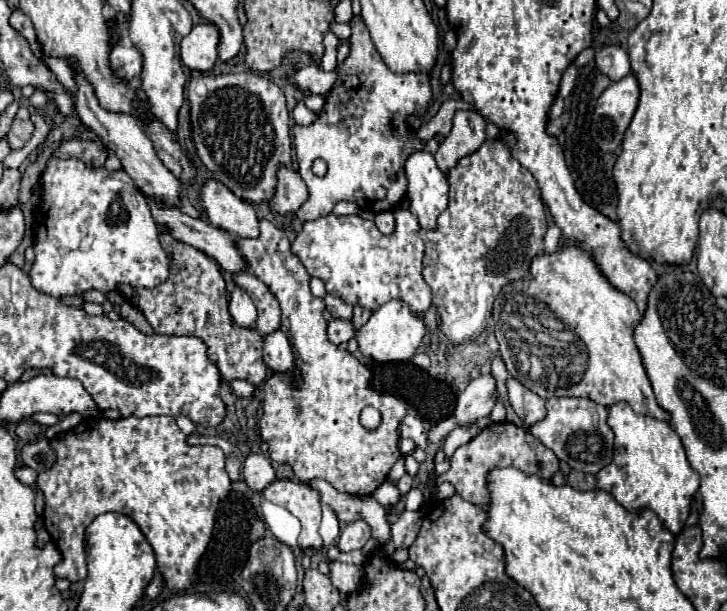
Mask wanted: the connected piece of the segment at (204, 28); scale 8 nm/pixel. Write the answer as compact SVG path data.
M198 24L182 38L180 58L190 70L208 72L218 60L218 32L212 24Z

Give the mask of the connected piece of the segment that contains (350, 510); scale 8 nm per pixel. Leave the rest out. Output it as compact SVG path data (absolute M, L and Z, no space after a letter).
M312 480L312 486L320 492L322 502L330 504L336 510L340 524L366 520L372 528L372 536L380 544L384 544L384 540L388 540L390 524L388 524L384 508L376 502L374 496L352 496L346 492L340 494L334 486L330 486L324 480Z

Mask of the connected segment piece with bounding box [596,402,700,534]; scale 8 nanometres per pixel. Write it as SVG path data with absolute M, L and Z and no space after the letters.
M626 402L608 408L608 426L614 430L614 460L596 474L598 488L610 492L618 504L636 512L636 508L652 508L672 534L678 534L688 518L692 496L700 484L700 476L686 460L680 438L668 422L654 416L636 414Z

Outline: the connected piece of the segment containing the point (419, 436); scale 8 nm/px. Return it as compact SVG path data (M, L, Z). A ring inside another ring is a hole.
M404 416L404 420L400 422L400 436L412 438L416 442L416 446L426 448L426 432L424 432L422 420L416 416Z

